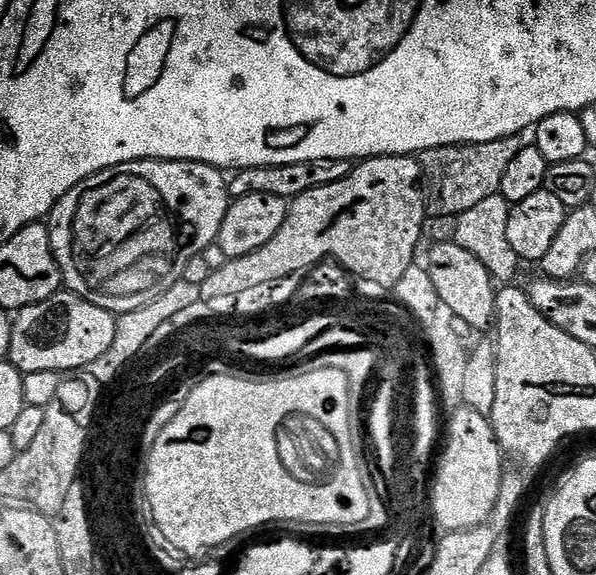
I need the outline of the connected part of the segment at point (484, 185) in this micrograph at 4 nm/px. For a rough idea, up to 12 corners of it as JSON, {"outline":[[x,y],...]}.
{"outline":[[516,137],[419,154],[439,212],[495,194],[521,152]]}

